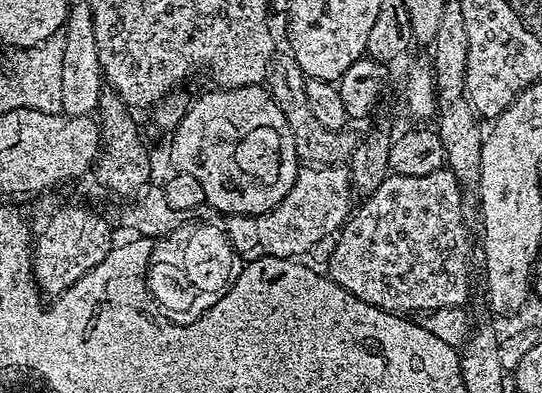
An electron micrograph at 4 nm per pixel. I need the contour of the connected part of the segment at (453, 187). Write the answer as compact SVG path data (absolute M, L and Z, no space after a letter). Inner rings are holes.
M448 167L436 169L431 175L395 173L386 177L377 190L362 200L362 205L360 202L352 210L349 220L336 234L328 276L363 303L388 313L424 315L441 307L462 308L469 297L469 252L473 249L465 226L464 199L457 176Z

